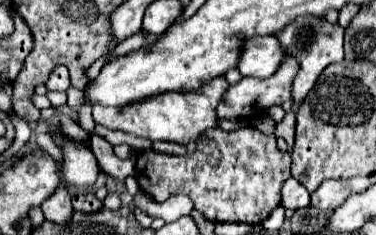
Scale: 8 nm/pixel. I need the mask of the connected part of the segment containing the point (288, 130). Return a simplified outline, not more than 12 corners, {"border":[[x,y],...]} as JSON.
{"border":[[295,113],[285,115],[277,123],[275,135],[283,137],[287,145],[295,143]]}

